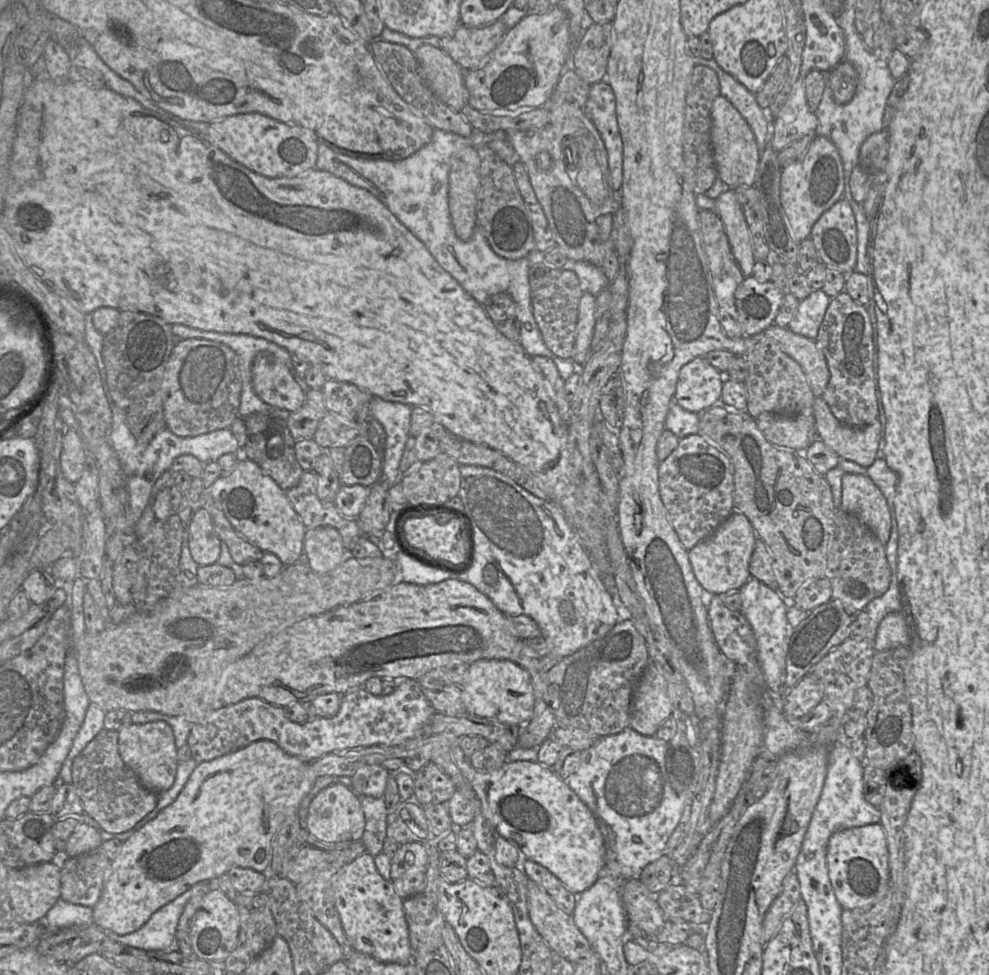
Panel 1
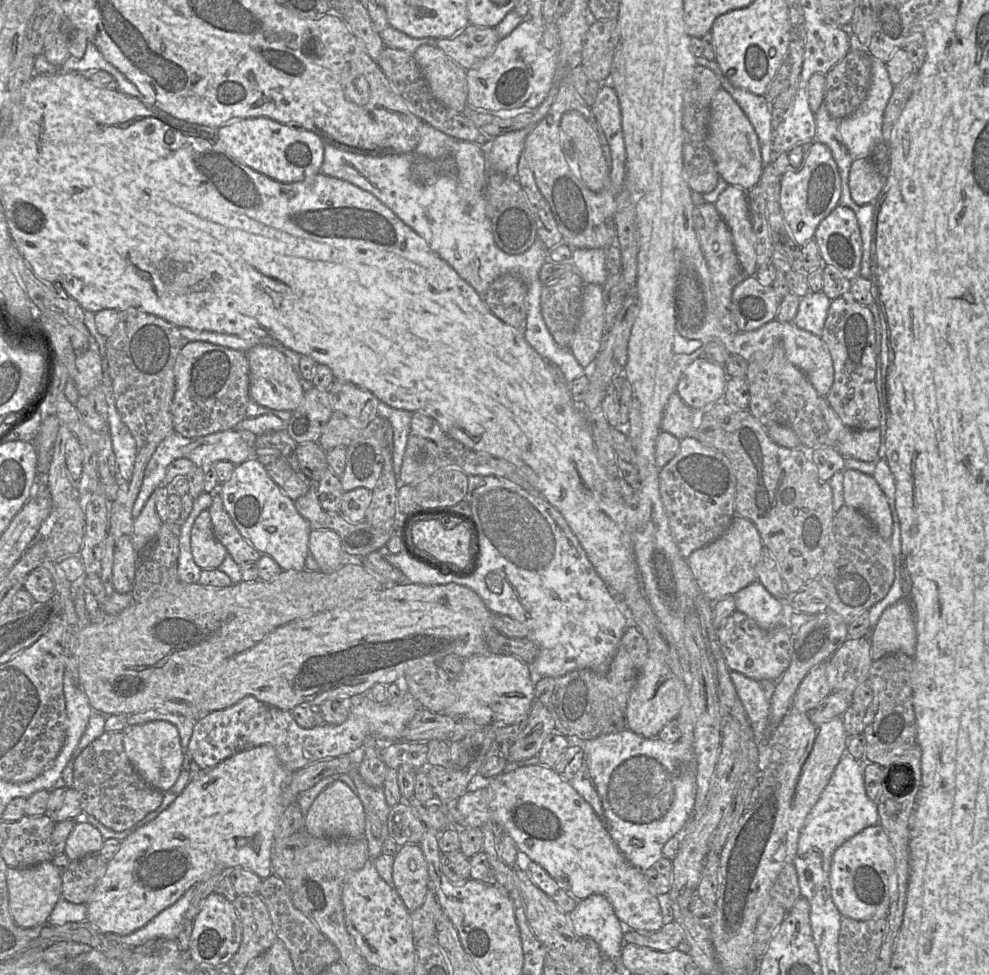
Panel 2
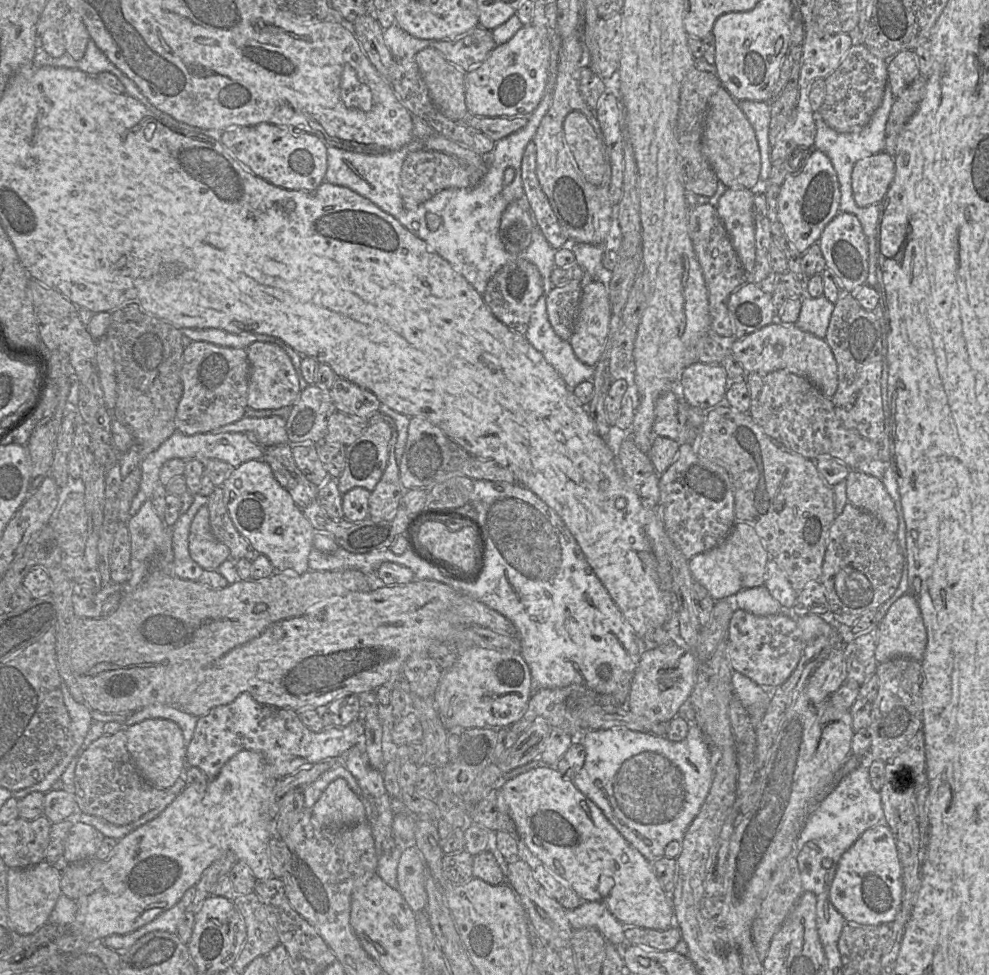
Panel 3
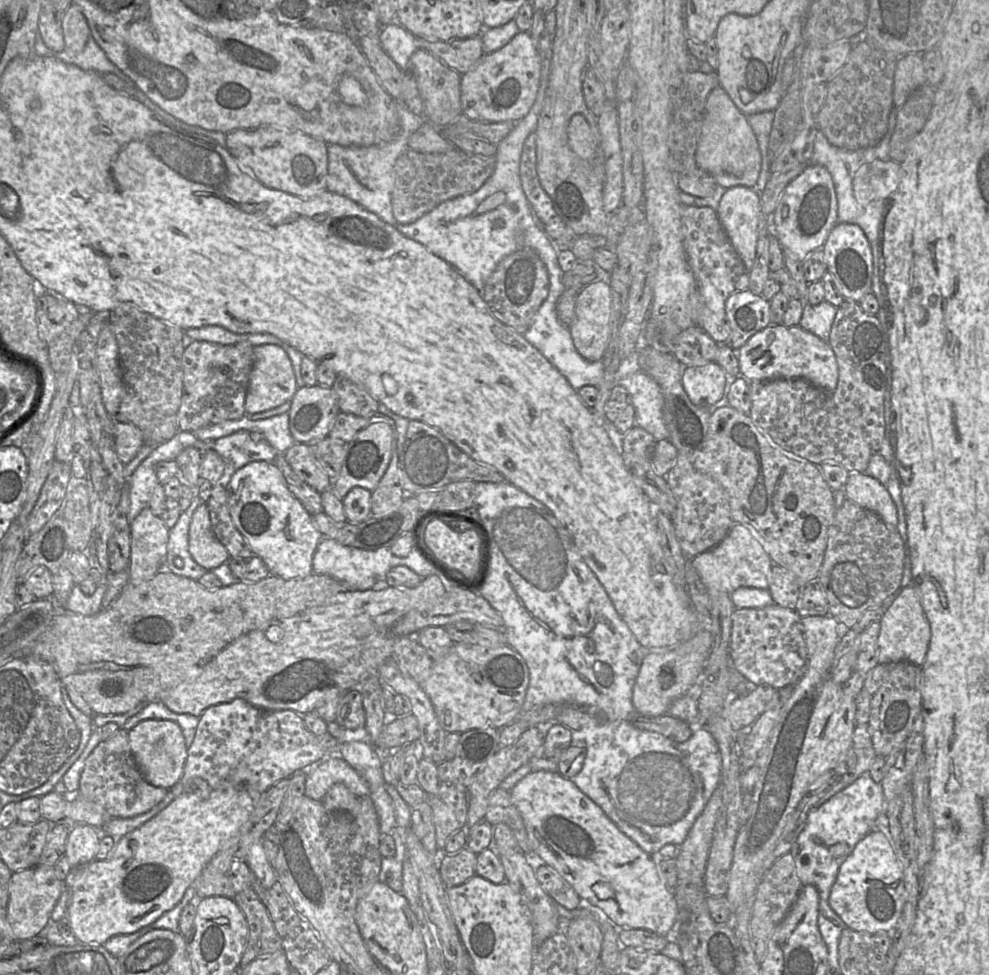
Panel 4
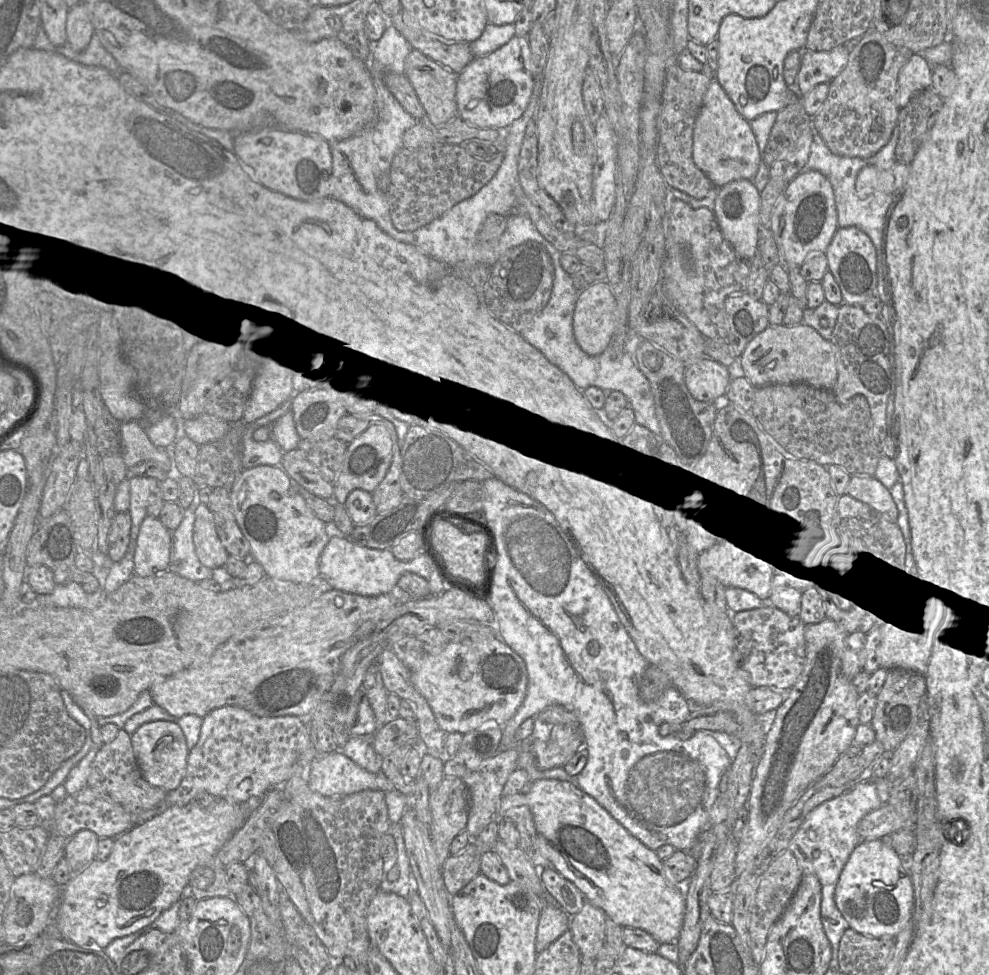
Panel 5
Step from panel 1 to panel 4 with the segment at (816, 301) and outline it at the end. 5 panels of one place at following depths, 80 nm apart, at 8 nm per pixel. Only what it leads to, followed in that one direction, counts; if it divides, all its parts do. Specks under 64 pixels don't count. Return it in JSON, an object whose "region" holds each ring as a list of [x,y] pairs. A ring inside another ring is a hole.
{"region":[[[826,300],[817,305],[805,302],[799,326],[828,342],[836,313],[837,307]]]}

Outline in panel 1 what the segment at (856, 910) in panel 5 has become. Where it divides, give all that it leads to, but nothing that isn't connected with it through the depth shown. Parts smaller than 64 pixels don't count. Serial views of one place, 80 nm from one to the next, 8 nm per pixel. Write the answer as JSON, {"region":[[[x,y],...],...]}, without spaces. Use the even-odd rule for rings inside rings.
{"region":[[[880,823],[835,832],[827,845],[827,868],[835,897],[843,909],[866,909],[878,903],[888,890],[889,853]]]}

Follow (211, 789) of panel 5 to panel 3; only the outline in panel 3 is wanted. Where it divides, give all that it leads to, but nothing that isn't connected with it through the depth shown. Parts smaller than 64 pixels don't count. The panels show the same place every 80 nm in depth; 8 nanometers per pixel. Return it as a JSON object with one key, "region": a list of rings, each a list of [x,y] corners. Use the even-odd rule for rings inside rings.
{"region":[[[242,693],[230,704],[217,706],[198,718],[193,738],[186,748],[186,765],[198,767],[212,780],[235,754],[251,750],[263,756],[265,774],[278,780],[328,759],[343,760],[364,732],[361,717],[344,727],[330,726],[313,732],[302,723],[295,710],[262,705],[249,693]]]}

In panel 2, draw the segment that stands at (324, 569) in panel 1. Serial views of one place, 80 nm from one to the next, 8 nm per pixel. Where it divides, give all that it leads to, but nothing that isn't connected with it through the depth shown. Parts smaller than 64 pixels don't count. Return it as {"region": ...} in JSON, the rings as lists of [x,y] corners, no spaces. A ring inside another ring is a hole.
{"region":[[[312,529],[309,535],[309,554],[319,566],[319,571],[334,571],[344,563],[344,550],[339,535],[330,529]]]}

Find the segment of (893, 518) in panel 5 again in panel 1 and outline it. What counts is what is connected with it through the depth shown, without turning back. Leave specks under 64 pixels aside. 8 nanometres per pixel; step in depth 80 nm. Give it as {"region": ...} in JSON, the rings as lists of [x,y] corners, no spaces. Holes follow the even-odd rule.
{"region":[[[843,475],[839,509],[858,517],[885,546],[891,531],[890,510],[885,497],[867,475]]]}

